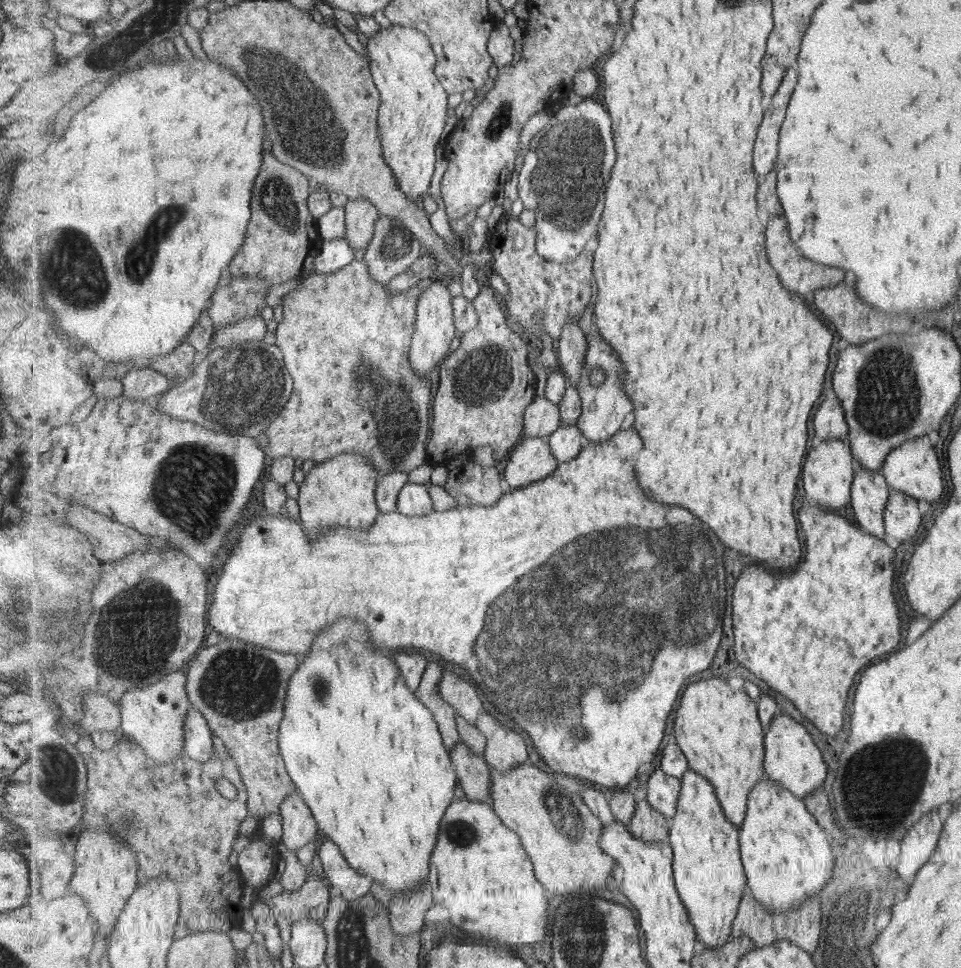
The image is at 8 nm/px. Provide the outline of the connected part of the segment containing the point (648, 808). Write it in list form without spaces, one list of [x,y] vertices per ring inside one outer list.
[[[646,797],[638,800],[636,805],[637,810],[629,824],[629,832],[643,841],[669,841],[671,820],[663,812],[653,808]]]

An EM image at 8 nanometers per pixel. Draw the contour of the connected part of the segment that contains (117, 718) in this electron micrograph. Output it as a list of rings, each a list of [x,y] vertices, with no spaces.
[[[88,692],[83,700],[85,716],[78,726],[84,731],[107,731],[121,733],[122,710],[115,701],[104,696],[103,692]]]

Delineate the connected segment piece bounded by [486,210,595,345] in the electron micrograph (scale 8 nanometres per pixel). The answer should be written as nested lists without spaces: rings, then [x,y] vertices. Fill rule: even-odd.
[[[510,210],[503,211],[495,226],[495,230],[489,235],[486,245],[492,252],[491,263],[499,272],[499,276],[509,284],[509,293],[501,296],[501,302],[507,310],[507,318],[516,329],[522,329],[526,333],[526,337],[530,337],[535,344],[538,344],[541,334],[541,328],[553,339],[560,339],[564,332],[565,324],[569,322],[581,322],[587,310],[587,304],[593,300],[593,265],[595,262],[594,249],[586,249],[581,252],[581,256],[577,256],[577,260],[571,260],[559,264],[559,262],[551,262],[545,260],[539,252],[537,252],[537,225],[527,228],[519,222],[519,217],[512,217]],[[543,313],[542,321],[535,322],[535,314]]]

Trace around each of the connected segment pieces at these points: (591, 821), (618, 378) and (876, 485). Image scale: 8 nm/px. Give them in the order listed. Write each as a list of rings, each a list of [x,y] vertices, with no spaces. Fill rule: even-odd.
[[[531,763],[521,764],[509,772],[499,772],[495,766],[491,766],[491,795],[492,807],[501,820],[521,837],[525,850],[533,861],[537,878],[545,888],[563,896],[577,892],[595,893],[609,884],[609,878],[614,876],[613,868],[617,865],[617,859],[609,856],[600,845],[604,824],[585,804],[582,795],[571,792],[563,784],[557,784],[551,771],[541,771]]]
[[[594,327],[589,335],[591,337],[588,343],[589,348],[587,348],[587,358],[585,358],[585,372],[578,384],[583,410],[577,426],[589,442],[603,443],[629,425],[635,406],[633,406],[633,400],[629,398],[629,394],[625,392],[627,370],[625,370],[625,364],[621,362],[621,356],[617,356],[613,346],[603,336],[600,336]],[[593,368],[605,372],[605,380],[598,386],[591,386],[589,383],[589,373]]]
[[[857,464],[850,506],[858,526],[873,536],[884,534],[884,506],[891,490],[880,470],[873,471]]]

